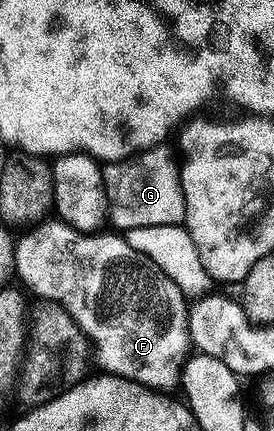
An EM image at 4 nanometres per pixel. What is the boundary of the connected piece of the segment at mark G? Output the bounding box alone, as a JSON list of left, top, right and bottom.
[103,145,184,231]

